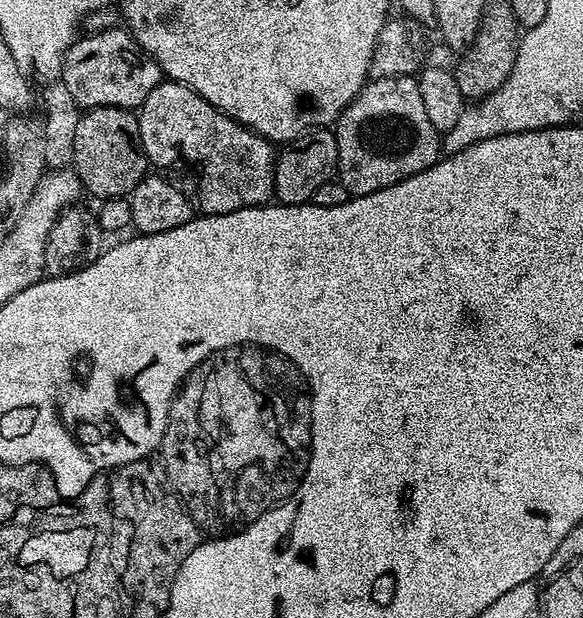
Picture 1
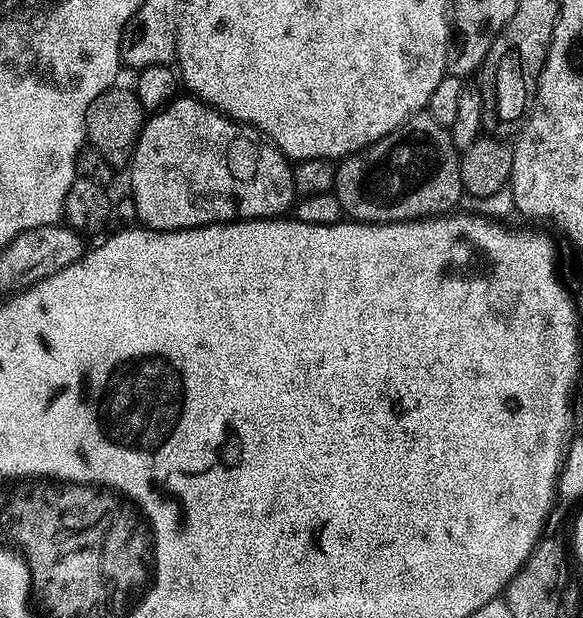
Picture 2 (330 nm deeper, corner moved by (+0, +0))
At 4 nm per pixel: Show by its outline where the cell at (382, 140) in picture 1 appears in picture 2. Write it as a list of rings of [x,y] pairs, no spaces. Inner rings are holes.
[[[417,114],[411,116],[402,126],[398,126],[393,132],[386,134],[378,142],[374,142],[373,144],[369,144],[368,147],[363,148],[361,152],[354,152],[351,156],[343,157],[339,161],[336,170],[336,186],[334,191],[338,202],[344,207],[345,213],[356,222],[363,222],[365,224],[393,224],[394,222],[402,222],[403,220],[423,220],[426,216],[442,216],[451,213],[459,205],[456,203],[459,202],[460,196],[463,197],[465,195],[462,178],[460,177],[460,152],[454,146],[452,133],[447,127],[440,125],[429,114]]]

